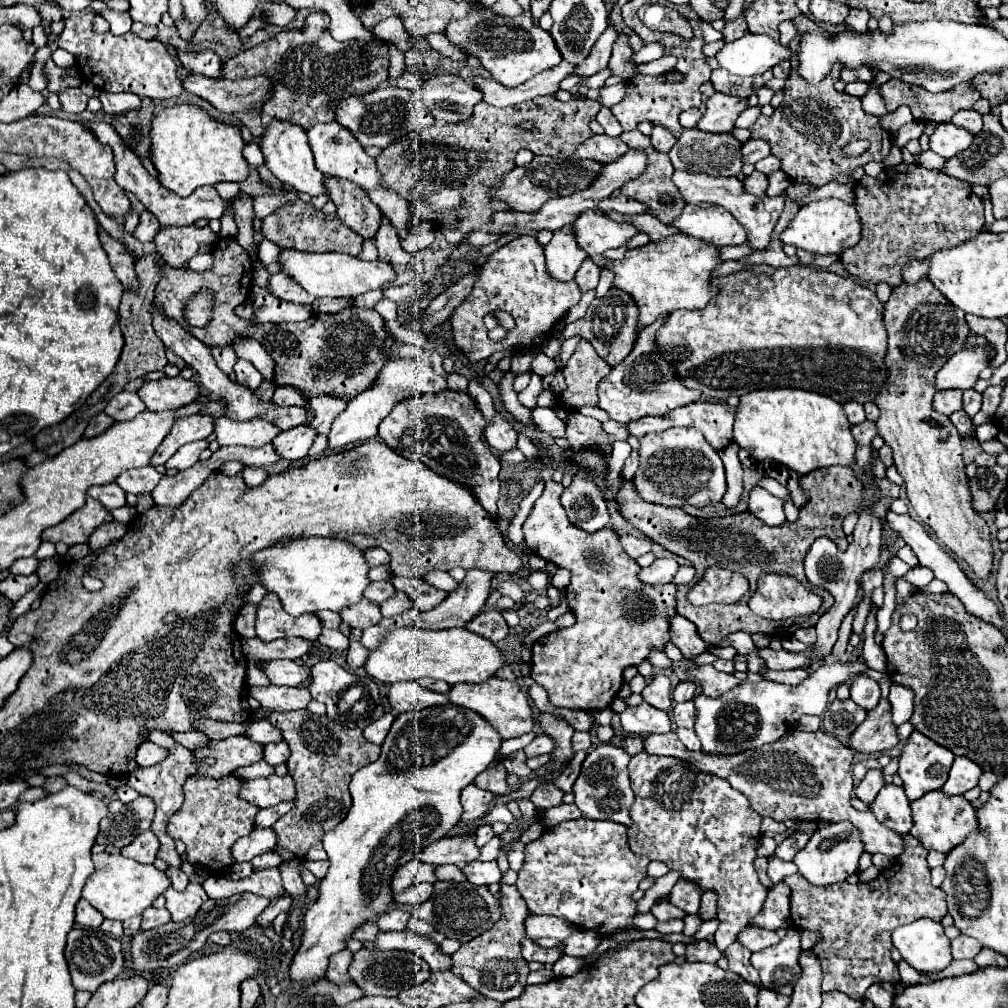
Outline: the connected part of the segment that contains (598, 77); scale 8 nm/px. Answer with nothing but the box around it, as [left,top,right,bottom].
[581,68,609,88]

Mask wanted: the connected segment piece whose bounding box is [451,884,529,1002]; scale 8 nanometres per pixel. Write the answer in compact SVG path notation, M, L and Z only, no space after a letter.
M501 884L503 892L503 918L487 930L485 934L473 938L471 942L463 944L455 954L453 954L453 968L451 972L463 978L471 988L475 988L481 996L497 1000L497 1002L507 1002L517 998L525 990L525 980L529 976L529 966L527 960L521 954L521 940L525 938L525 918L529 916L527 904L519 890L515 886Z

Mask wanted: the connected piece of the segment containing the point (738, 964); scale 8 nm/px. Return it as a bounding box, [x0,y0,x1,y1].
[723,942,761,988]

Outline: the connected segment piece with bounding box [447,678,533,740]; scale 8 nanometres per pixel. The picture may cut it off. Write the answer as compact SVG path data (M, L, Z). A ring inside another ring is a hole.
M493 678L493 682L483 684L457 684L451 688L447 696L453 704L459 704L481 714L481 718L485 718L501 734L501 740L517 738L533 730L533 708L529 706L527 694L521 690L519 684L505 682L501 678Z

